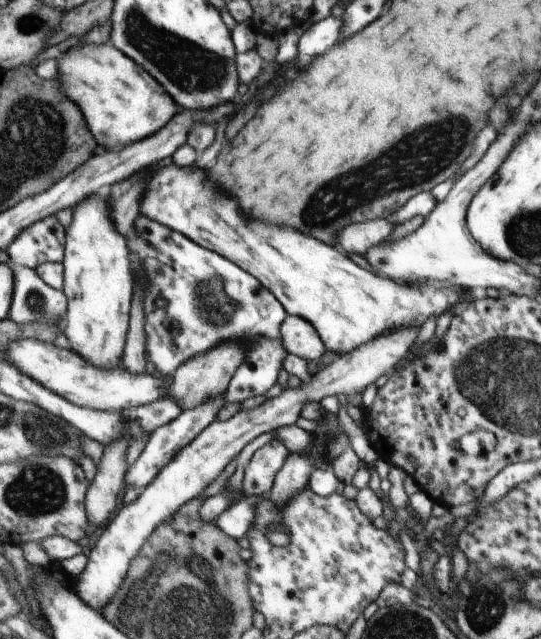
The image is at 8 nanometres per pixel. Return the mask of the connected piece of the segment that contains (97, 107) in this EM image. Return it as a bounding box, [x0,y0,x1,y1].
[56,41,176,150]

